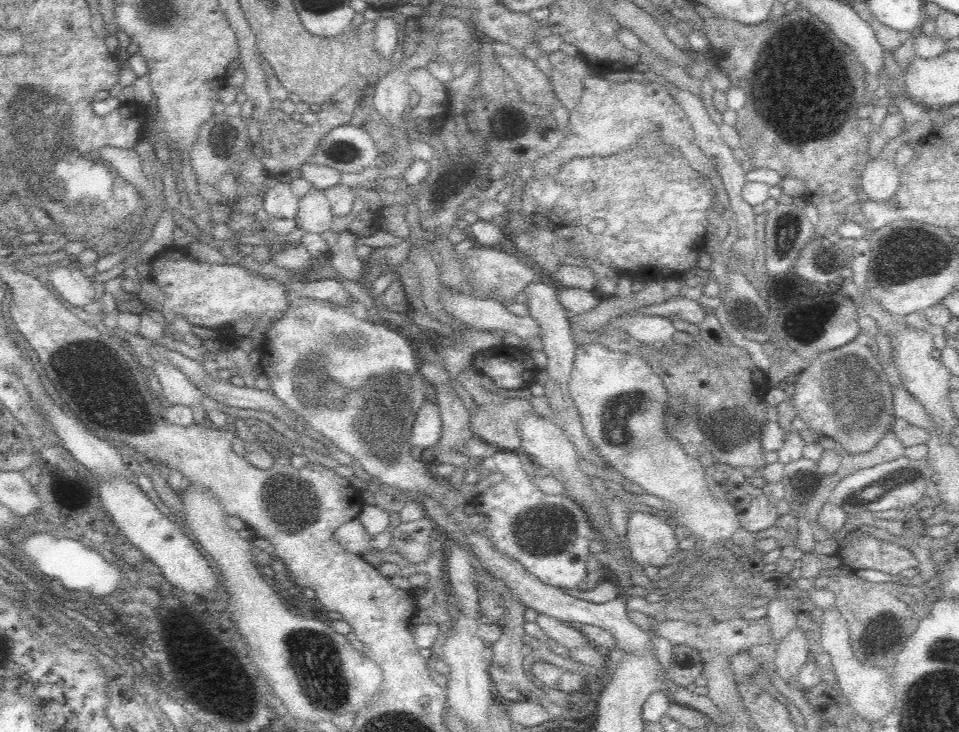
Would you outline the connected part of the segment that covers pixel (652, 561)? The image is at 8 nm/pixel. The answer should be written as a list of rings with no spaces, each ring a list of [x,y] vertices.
[[[634,510],[623,538],[627,557],[644,567],[663,567],[672,556],[682,556],[674,529],[668,517]]]

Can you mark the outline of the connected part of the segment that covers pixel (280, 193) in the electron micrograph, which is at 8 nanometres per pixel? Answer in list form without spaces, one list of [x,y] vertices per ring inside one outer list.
[[[276,182],[264,195],[263,208],[271,219],[296,218],[301,199],[292,193],[290,184]]]

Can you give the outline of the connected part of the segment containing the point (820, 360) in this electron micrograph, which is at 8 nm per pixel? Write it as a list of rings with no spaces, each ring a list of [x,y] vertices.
[[[851,340],[848,344],[840,346],[840,348],[835,348],[834,350],[827,350],[826,352],[821,352],[811,363],[808,368],[801,370],[798,375],[798,380],[794,383],[794,393],[788,399],[793,405],[793,408],[796,412],[796,416],[800,417],[806,426],[810,427],[812,431],[816,431],[821,434],[821,437],[832,438],[832,440],[838,443],[838,449],[842,453],[850,454],[860,454],[866,453],[872,450],[876,444],[885,436],[888,430],[891,430],[891,426],[895,420],[893,416],[893,388],[887,383],[886,371],[882,368],[882,364],[878,361],[876,355],[876,349],[874,348],[873,343],[867,345],[860,344],[858,340]]]

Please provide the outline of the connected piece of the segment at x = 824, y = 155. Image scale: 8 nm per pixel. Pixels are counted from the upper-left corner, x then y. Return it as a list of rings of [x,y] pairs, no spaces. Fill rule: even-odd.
[[[695,4],[693,9],[706,24],[718,22],[719,32],[707,34],[712,48],[722,50],[720,69],[726,73],[734,87],[740,87],[747,99],[741,109],[737,110],[735,128],[740,136],[740,148],[748,152],[747,160],[752,163],[752,169],[770,168],[784,176],[804,181],[806,193],[802,201],[809,201],[816,207],[819,221],[815,231],[823,234],[837,233],[841,220],[848,219],[858,225],[865,226],[867,220],[862,212],[864,202],[861,191],[861,173],[858,172],[858,162],[863,151],[869,147],[869,138],[859,130],[859,117],[856,110],[872,99],[868,94],[866,102],[860,98],[866,92],[864,78],[867,78],[864,66],[856,60],[849,46],[844,46],[841,40],[830,32],[830,27],[820,22],[817,16],[812,16],[808,8],[797,5],[796,10],[786,10],[778,20],[763,20],[760,24],[742,24],[731,19],[724,19],[707,6]],[[750,130],[758,130],[758,139],[750,137]]]

